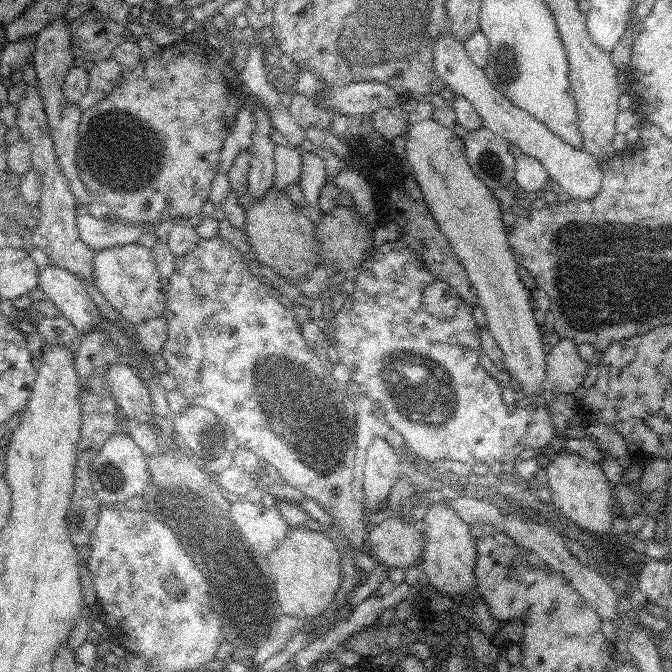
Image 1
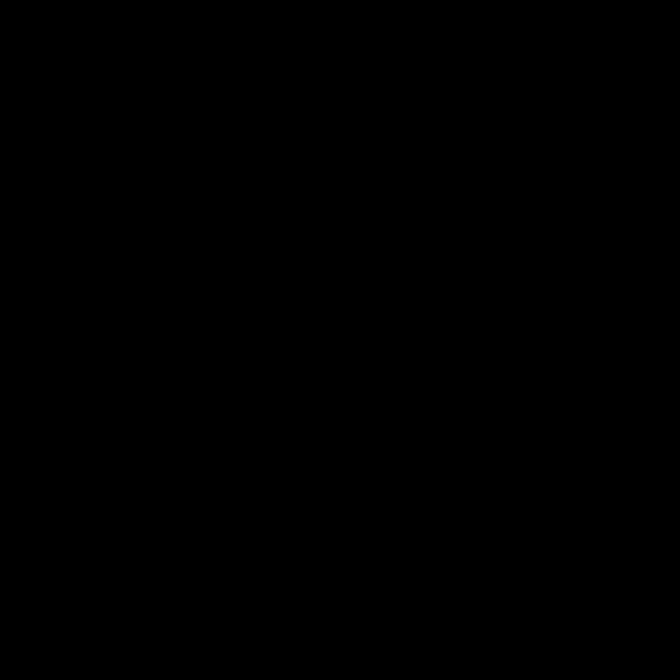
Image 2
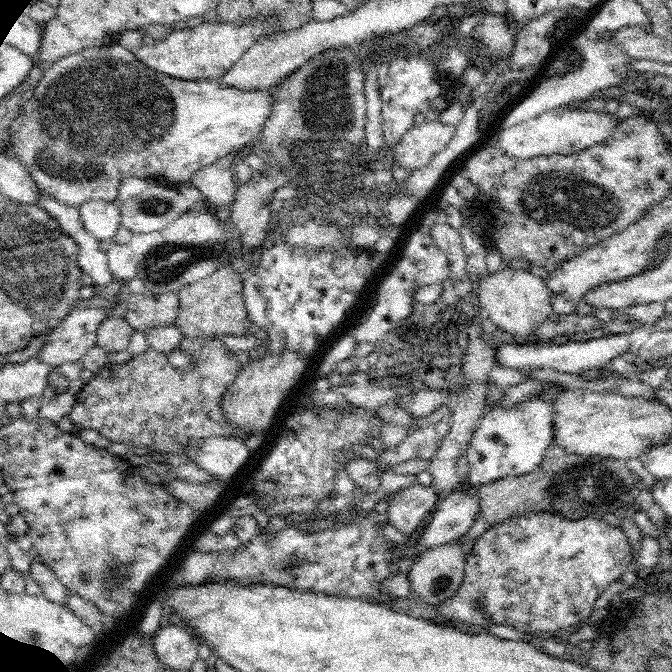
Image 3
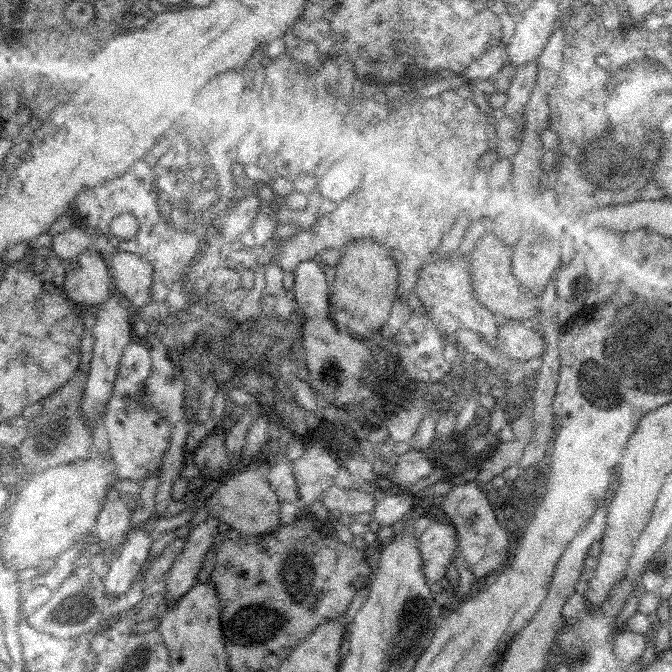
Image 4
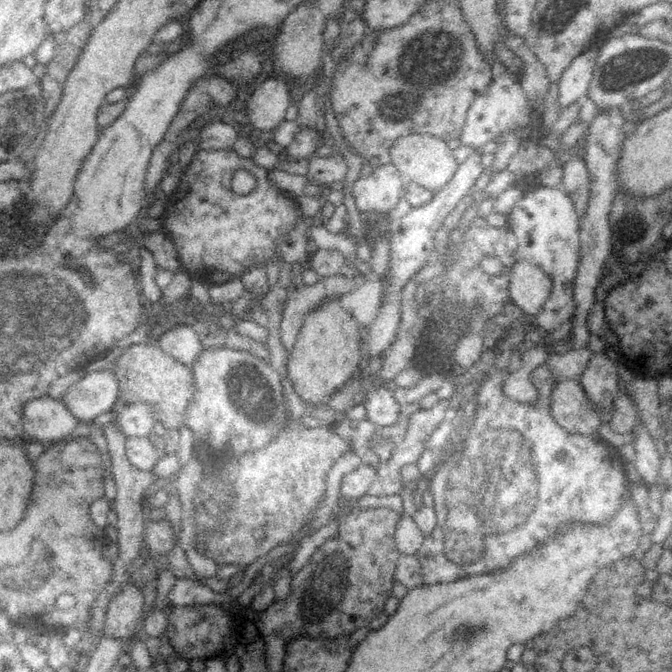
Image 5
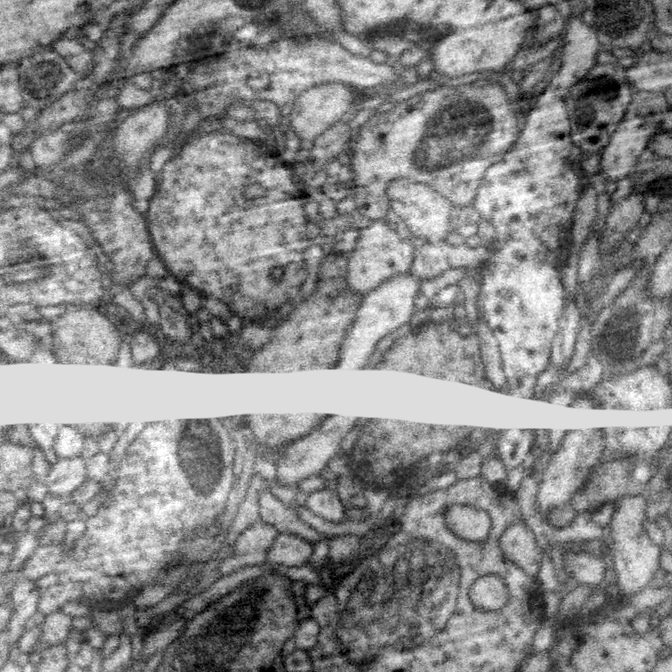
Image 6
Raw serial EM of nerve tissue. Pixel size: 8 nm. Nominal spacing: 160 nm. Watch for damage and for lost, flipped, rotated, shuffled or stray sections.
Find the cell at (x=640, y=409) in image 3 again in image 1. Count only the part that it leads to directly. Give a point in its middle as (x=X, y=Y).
(x=305, y=568)

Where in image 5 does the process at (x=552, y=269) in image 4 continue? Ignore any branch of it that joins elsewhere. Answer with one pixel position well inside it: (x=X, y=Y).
(x=138, y=419)

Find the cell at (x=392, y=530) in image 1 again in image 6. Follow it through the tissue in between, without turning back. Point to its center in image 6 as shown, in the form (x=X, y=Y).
(x=428, y=213)

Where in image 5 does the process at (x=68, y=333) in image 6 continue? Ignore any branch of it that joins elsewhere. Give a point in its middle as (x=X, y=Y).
(x=145, y=373)

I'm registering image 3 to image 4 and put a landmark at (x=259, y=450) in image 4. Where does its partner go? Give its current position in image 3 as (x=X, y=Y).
(x=464, y=314)

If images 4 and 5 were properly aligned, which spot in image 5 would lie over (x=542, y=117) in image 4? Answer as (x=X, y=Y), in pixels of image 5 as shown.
(x=115, y=546)

